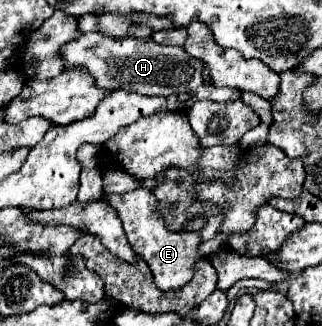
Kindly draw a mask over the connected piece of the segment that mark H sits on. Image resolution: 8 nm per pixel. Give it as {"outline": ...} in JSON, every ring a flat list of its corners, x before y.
{"outline":[[100,32,80,34,80,38,64,44,58,54,64,58,64,70,70,68,86,68,90,76,94,78,94,84,98,88,104,88,108,92,112,90,128,90,138,92,144,96,168,96,168,94,180,94,188,90,194,94,188,100,188,106,194,100,238,100,240,92,232,88,216,88,214,84,204,84,202,68,204,62,198,58,192,58,184,48,174,46,162,46,152,42,152,38,106,38]]}

